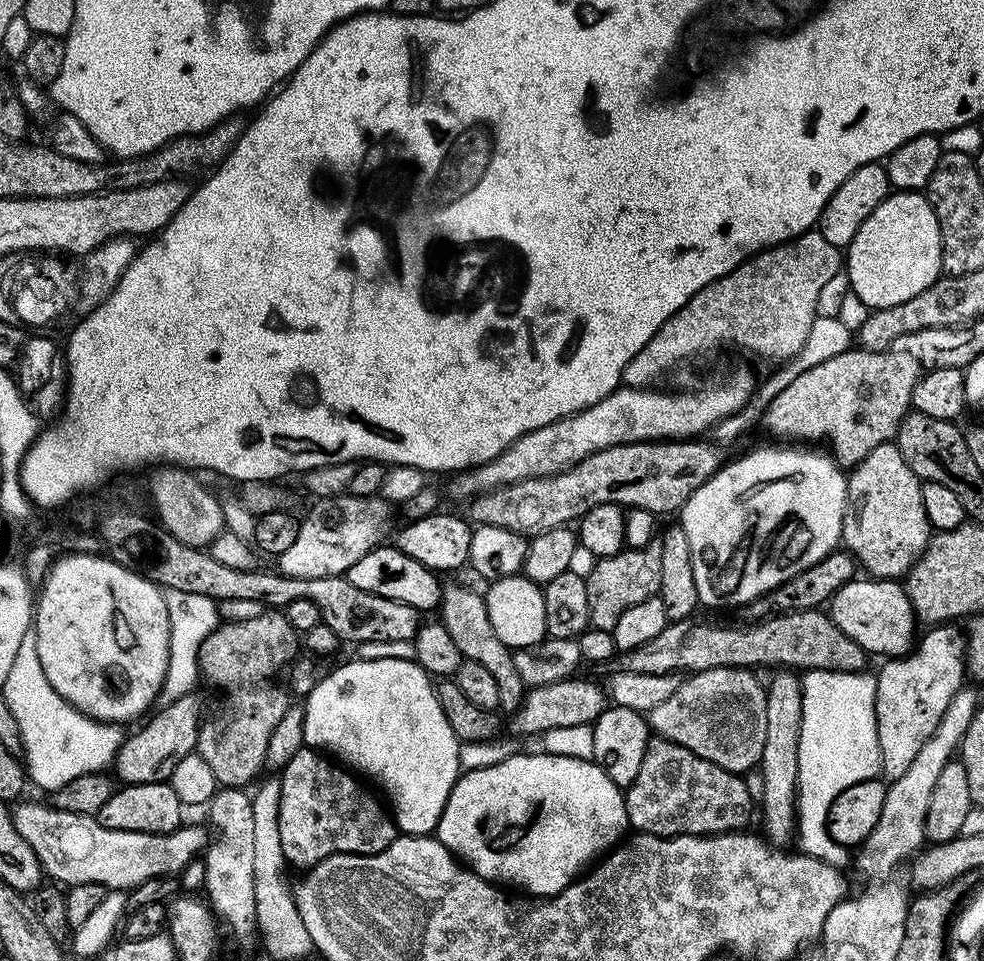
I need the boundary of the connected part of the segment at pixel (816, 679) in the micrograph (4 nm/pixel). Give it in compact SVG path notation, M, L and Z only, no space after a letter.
M805 671L802 676L802 687L804 689L804 721L800 727L800 737L798 738L798 795L796 797L796 815L798 817L798 844L800 840L801 849L811 850L810 855L818 858L827 864L844 866L848 860L849 849L842 844L834 843L828 836L828 811L834 802L834 798L838 798L838 794L842 794L842 790L846 790L850 786L854 786L858 782L866 782L867 780L877 779L882 772L882 761L880 759L880 747L878 746L878 730L876 729L876 676L867 671L862 672L813 672Z

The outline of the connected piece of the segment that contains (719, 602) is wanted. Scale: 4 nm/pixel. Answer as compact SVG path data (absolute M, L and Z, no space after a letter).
M780 446L784 448L756 448L753 452L748 452L745 456L740 456L737 460L729 459L713 476L690 498L678 513L680 524L684 527L684 540L688 560L694 566L694 586L698 586L698 598L703 607L708 608L736 608L746 606L750 601L758 599L772 592L778 586L782 586L790 578L802 574L810 566L822 562L831 552L837 551L844 535L844 525L846 517L850 511L850 501L848 498L848 476L845 469L827 451L815 452L812 446Z

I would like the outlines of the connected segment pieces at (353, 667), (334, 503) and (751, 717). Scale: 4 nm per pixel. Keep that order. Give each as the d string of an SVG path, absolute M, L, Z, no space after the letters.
M352 658L329 676L321 675L303 705L307 747L328 747L329 753L345 756L357 773L373 776L388 791L396 827L403 835L435 833L452 787L461 775L461 741L450 730L446 714L442 714L433 677L415 659Z
M335 496L316 500L308 513L303 513L298 538L286 554L278 557L278 570L290 578L326 578L342 576L370 550L381 547L388 523L394 516L393 505L383 496Z
M711 668L705 672L693 672L681 679L680 685L658 706L654 706L646 714L648 727L657 737L674 742L694 754L698 758L706 758L706 762L714 762L722 766L722 770L730 770L737 774L747 774L757 767L762 758L762 750L766 746L766 698L765 685L755 671L747 668Z

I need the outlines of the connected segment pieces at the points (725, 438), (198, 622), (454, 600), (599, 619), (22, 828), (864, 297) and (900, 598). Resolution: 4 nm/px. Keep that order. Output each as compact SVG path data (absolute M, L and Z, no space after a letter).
M816 315L810 330L810 338L806 338L806 346L802 346L802 350L798 350L798 354L793 360L787 361L783 366L775 369L776 373L765 382L764 385L757 387L753 391L752 396L748 399L744 407L739 408L734 414L730 414L725 420L720 421L714 429L715 439L721 445L728 445L730 440L736 440L743 432L748 431L755 423L761 421L765 408L778 394L782 394L782 390L786 390L786 386L790 386L790 382L794 382L794 378L798 378L798 374L806 374L806 370L810 370L810 366L818 366L818 362L830 362L830 358L842 354L846 349L853 347L854 332L848 329L848 324L844 318L836 317L820 317Z
M173 588L164 592L164 601L168 607L168 621L170 622L170 650L168 651L168 665L164 688L158 697L161 705L178 702L178 698L195 693L196 683L201 683L200 647L206 638L218 627L216 620L217 601L206 598L202 594L190 594L190 590L177 592Z
M445 583L440 589L440 607L438 609L439 623L446 626L450 638L454 638L454 646L463 654L466 660L482 662L486 670L494 678L498 686L498 702L505 713L511 714L520 707L524 699L526 685L522 682L522 674L518 674L518 666L514 666L513 649L507 648L494 634L494 626L490 622L490 614L486 614L486 602L483 595L464 584Z
M653 542L645 548L625 547L618 554L595 561L593 569L586 573L586 602L590 602L588 623L591 627L611 632L630 606L638 606L638 602L646 602L646 598L659 593L662 558L666 552L658 544Z
M48 802L45 804L24 803L17 803L11 809L10 815L14 826L22 834L22 838L26 838L26 842L30 842L30 848L34 850L34 854L38 854L40 867L53 881L64 886L81 884L82 882L98 882L105 884L109 890L131 890L150 878L183 872L184 867L210 840L210 836L207 836L200 828L181 826L175 828L173 832L163 834L158 832L123 832L102 826L97 817L70 814L66 809L55 807Z
M893 191L880 203L878 210L874 210L874 214L870 214L866 222L862 222L858 234L854 234L851 244L846 249L846 273L851 295L856 295L868 310L898 306L898 302L906 302L914 298L914 294L922 294L926 286L940 279L940 227L938 218L923 191Z
M854 578L848 584L843 584L832 595L831 601L826 608L828 615L832 617L832 620L842 632L849 635L850 638L854 638L854 642L858 642L858 646L862 646L865 652L869 654L875 654L877 652L880 658L899 658L905 655L913 647L914 637L917 635L916 624L918 625L918 617L915 610L912 609L907 587L899 579L860 579Z

